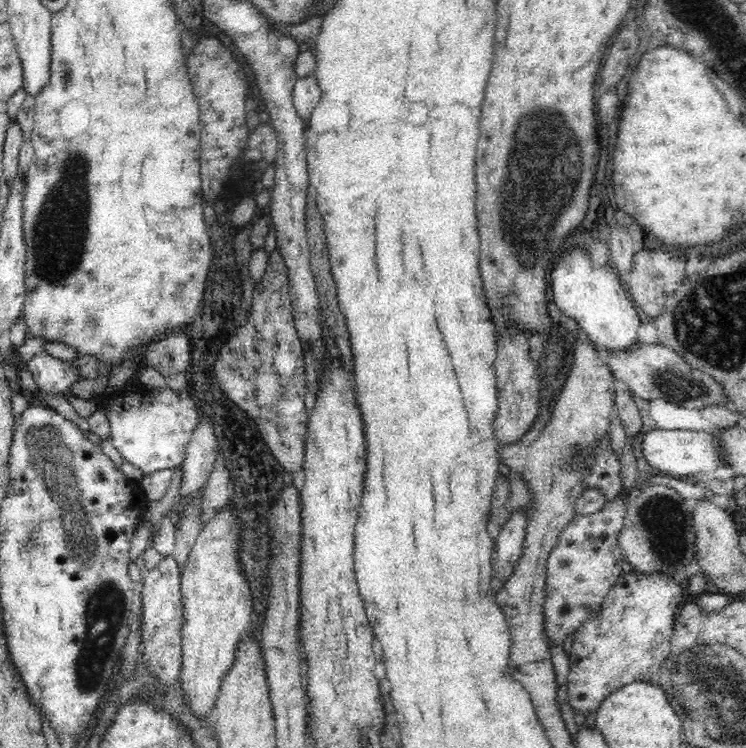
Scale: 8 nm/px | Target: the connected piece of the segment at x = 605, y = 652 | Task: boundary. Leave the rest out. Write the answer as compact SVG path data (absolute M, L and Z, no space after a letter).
M666 573L621 574L601 607L573 636L569 651L567 699L574 713L595 713L605 696L632 681L657 684L660 668L670 656L671 639L682 596L681 578Z

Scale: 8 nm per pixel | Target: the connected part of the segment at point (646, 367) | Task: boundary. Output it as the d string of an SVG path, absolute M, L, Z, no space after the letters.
M640 342L630 354L617 354L607 349L599 349L609 357L612 375L616 379L622 380L624 386L638 398L650 402L663 399L687 409L698 410L706 407L724 406L730 400L720 381L708 376L708 373L700 369L695 369L683 359L683 356L662 344Z

